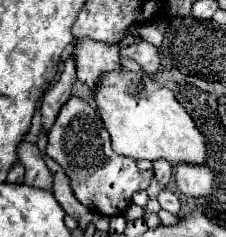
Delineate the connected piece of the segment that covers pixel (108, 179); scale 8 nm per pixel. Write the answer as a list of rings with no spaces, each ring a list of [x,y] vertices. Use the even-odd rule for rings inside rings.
[[[74,95],[62,105],[52,129],[48,131],[46,153],[64,167],[72,181],[76,199],[88,209],[108,217],[122,215],[132,203],[132,195],[146,189],[154,177],[152,171],[140,171],[134,159],[116,155],[96,109],[86,99]]]

